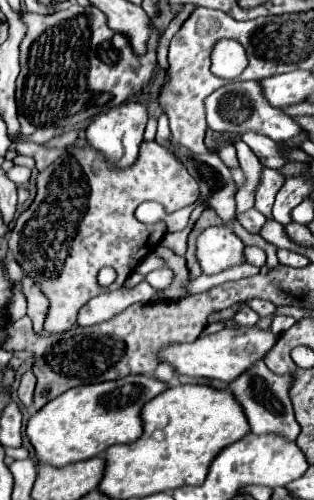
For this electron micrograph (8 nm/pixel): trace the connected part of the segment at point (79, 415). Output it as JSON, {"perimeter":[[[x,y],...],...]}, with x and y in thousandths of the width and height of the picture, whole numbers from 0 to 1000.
{"perimeter":[[[411,750],[373,762],[232,774],[156,802],[86,846],[86,874],[111,894],[124,926],[201,934],[328,910],[366,886],[424,886],[455,866],[449,818],[481,794],[538,778],[532,766],[481,750]]]}

